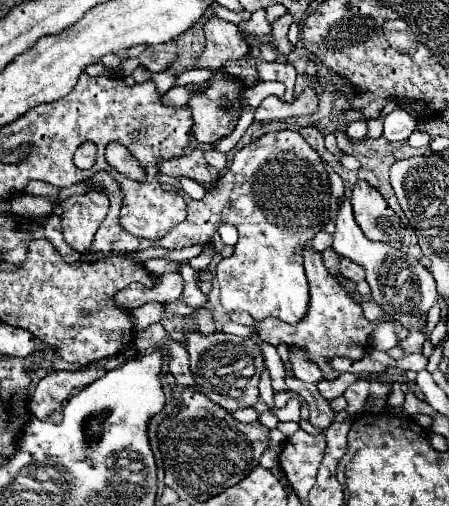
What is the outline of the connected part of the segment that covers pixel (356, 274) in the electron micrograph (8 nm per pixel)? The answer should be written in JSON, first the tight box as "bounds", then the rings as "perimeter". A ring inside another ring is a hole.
{"bounds":[341,257,369,295],"perimeter":[[[341,257],[341,275],[343,275],[345,279],[357,283],[357,289],[359,289],[363,295],[367,295],[367,289],[369,289],[369,287],[365,287],[365,283],[363,283],[363,279],[365,279],[365,269],[363,269],[363,267],[359,267],[357,263],[353,263],[353,261]]]}

